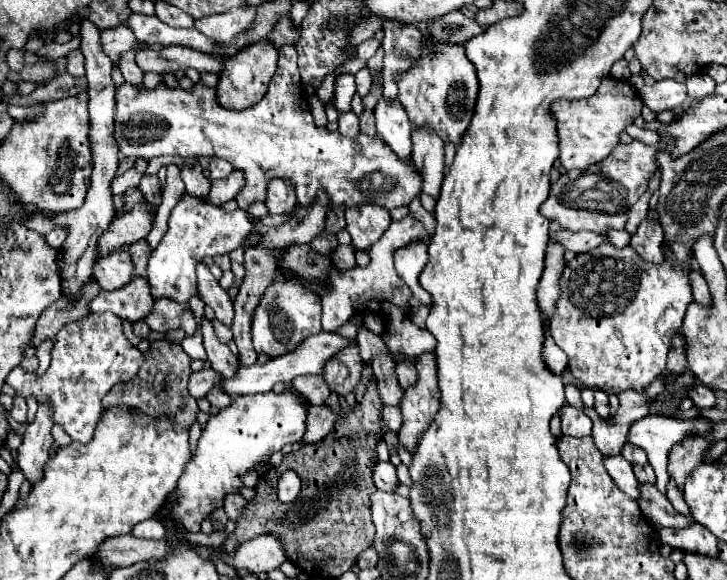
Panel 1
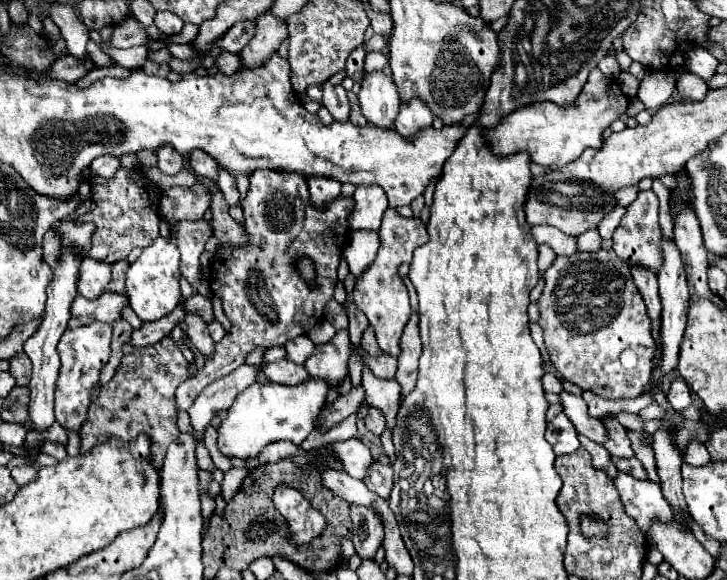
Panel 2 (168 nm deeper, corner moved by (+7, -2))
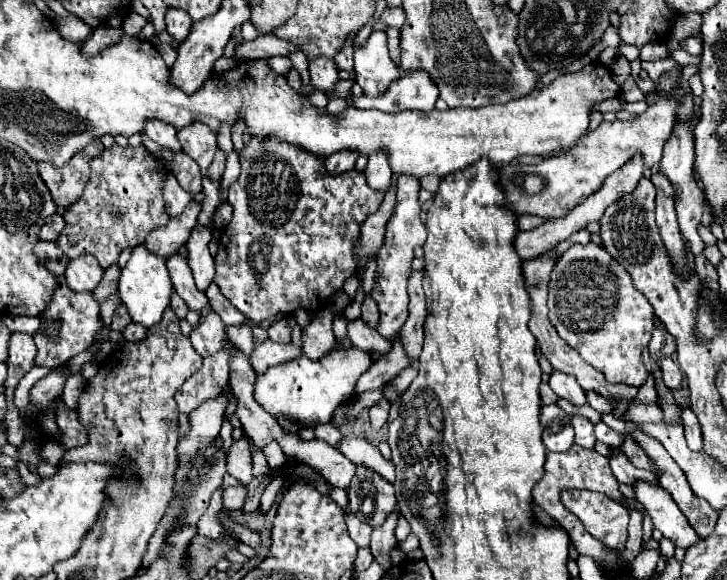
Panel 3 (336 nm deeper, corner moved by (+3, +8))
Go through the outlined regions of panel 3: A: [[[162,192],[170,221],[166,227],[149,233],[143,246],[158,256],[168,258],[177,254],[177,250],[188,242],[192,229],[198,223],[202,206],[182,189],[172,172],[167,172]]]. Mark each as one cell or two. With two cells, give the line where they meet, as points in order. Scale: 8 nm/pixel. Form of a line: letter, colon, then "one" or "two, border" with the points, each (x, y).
A: two, border (192, 199), (178, 216), (170, 218)

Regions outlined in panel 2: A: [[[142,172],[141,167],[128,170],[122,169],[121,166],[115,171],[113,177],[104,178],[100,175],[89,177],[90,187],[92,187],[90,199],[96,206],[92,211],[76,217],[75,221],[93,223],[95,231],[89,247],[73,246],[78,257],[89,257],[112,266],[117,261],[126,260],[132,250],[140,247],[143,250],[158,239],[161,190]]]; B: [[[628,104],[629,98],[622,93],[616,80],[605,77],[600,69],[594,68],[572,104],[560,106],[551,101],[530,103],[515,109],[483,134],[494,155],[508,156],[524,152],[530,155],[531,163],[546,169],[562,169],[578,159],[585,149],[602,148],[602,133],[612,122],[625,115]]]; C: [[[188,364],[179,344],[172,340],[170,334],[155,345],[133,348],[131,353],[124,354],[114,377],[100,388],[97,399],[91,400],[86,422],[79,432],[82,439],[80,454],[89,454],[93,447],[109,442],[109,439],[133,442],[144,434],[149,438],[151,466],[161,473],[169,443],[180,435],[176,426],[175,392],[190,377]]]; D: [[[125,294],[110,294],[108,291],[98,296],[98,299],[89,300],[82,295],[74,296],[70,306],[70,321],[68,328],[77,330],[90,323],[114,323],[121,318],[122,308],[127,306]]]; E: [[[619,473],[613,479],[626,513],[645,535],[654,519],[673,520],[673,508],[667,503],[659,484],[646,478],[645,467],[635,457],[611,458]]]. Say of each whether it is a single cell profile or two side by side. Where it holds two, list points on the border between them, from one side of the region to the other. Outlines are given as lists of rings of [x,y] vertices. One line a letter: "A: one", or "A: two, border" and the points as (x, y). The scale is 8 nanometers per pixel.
A: one
B: one
C: one
D: one
E: two, border (619, 472), (626, 472), (637, 478), (645, 477)

